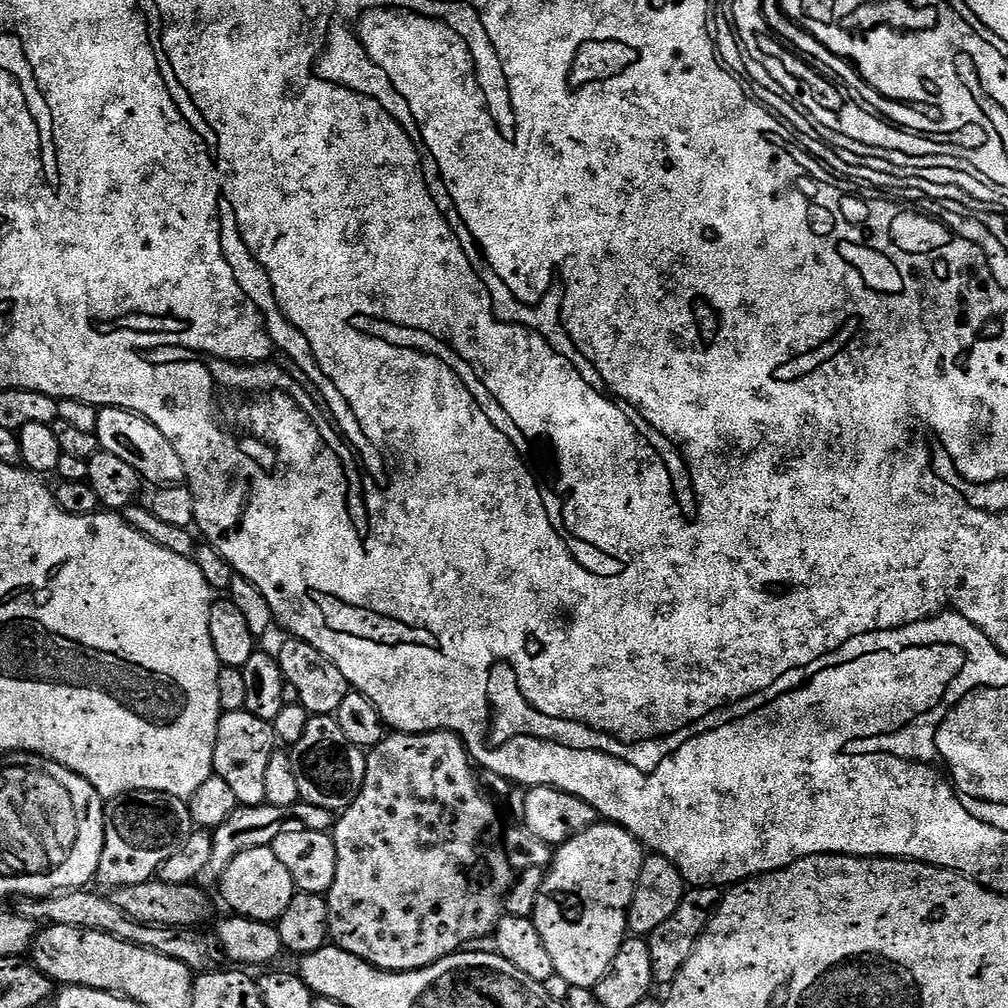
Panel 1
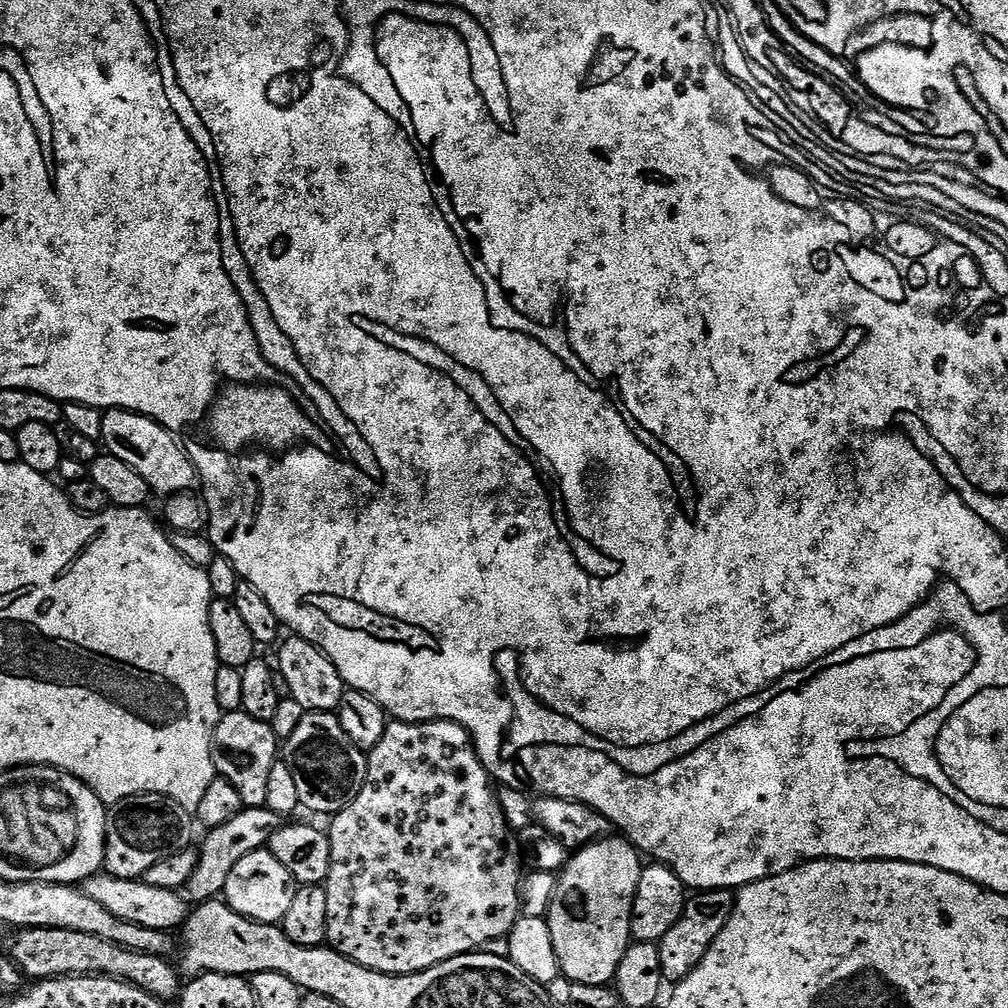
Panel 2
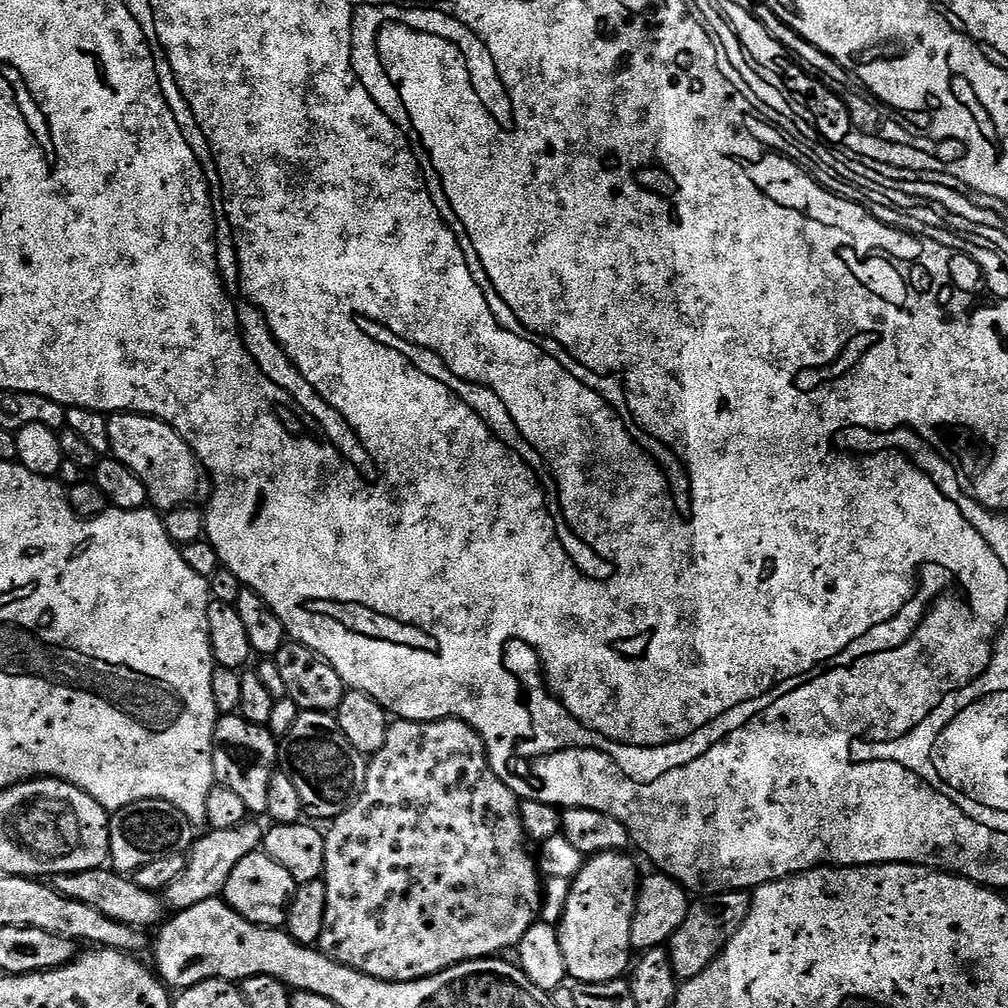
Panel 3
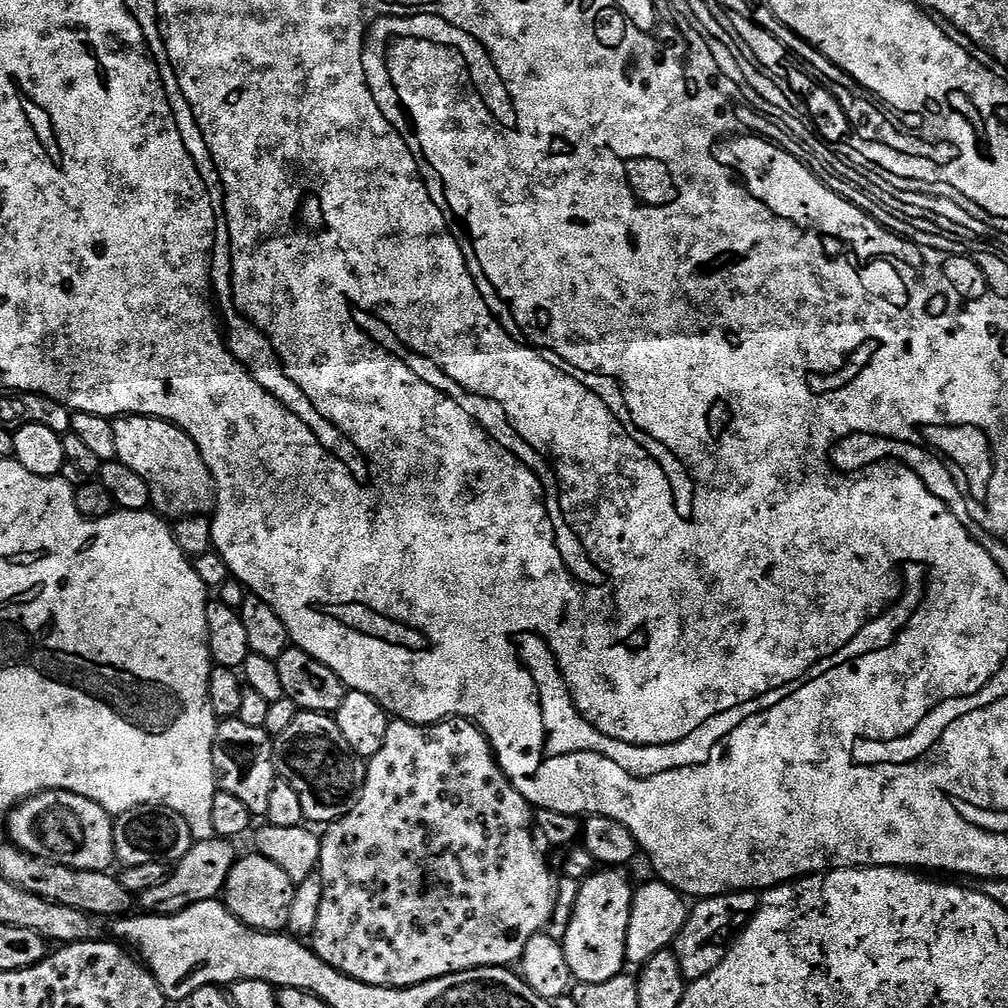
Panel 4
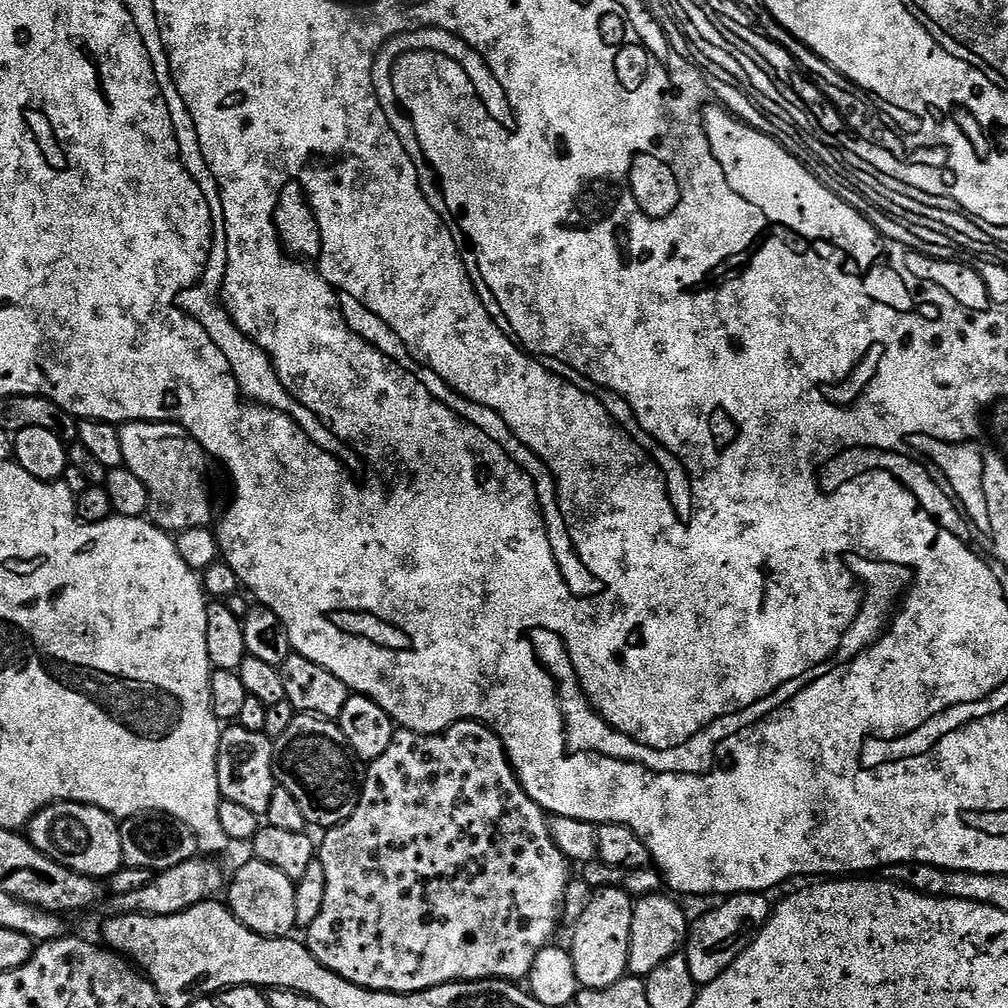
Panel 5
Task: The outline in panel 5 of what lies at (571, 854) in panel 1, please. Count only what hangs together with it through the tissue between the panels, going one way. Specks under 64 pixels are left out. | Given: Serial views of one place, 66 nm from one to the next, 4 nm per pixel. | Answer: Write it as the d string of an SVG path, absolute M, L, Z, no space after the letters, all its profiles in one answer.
M602 888L593 895L586 914L571 929L570 951L581 988L614 986L628 972L633 897L620 888Z

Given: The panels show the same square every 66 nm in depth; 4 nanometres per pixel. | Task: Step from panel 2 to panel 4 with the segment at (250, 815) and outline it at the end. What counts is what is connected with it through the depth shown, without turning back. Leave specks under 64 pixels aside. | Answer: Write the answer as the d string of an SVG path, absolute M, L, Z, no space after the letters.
M228 838L195 841L192 849L175 861L165 880L158 882L158 886L139 893L138 900L139 903L140 900L144 903L143 909L157 916L173 916L198 902L217 899L223 893L230 870L238 859L238 851L232 844L235 843Z

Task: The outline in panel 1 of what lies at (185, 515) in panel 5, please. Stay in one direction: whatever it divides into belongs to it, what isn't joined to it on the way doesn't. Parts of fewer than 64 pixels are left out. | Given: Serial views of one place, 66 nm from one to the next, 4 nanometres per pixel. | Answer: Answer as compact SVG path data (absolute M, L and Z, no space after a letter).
M100 408L97 414L96 437L101 449L118 458L123 458L134 470L138 470L141 481L152 486L167 486L178 484L184 480L182 458L178 458L178 450L170 446L170 438L137 412L125 408Z

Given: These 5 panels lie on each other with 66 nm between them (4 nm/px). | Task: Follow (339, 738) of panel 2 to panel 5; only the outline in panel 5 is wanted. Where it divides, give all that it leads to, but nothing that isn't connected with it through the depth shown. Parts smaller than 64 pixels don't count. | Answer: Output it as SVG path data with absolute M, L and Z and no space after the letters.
M297 714L290 722L286 734L282 734L273 743L272 765L277 785L290 790L290 795L298 801L298 807L302 809L304 819L309 825L317 824L320 830L327 830L335 824L346 822L346 818L354 814L360 801L362 772L361 769L360 772L356 769L358 761L353 756L339 723L318 716Z

